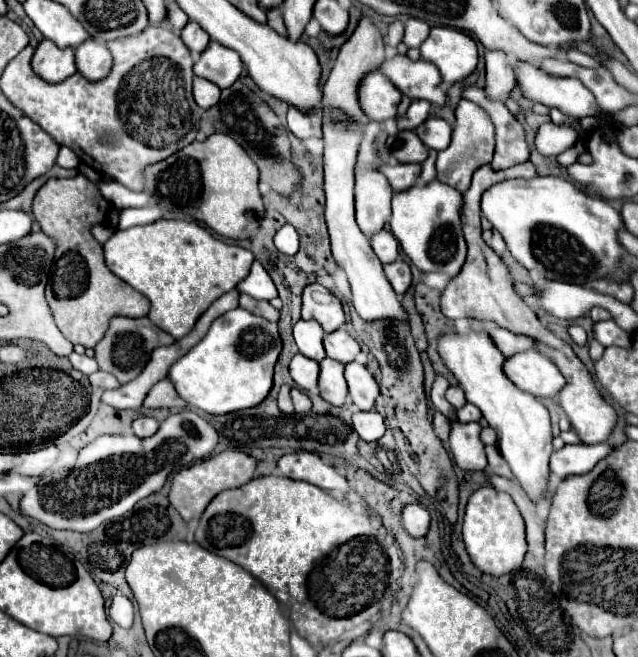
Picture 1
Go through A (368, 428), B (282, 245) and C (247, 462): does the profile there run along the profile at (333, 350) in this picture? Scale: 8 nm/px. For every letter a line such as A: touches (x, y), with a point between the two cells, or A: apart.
A: apart
B: apart
C: apart

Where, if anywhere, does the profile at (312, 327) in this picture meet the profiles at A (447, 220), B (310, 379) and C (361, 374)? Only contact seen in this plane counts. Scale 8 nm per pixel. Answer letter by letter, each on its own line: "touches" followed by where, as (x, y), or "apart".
A: apart
B: touches (308, 357)
C: apart

